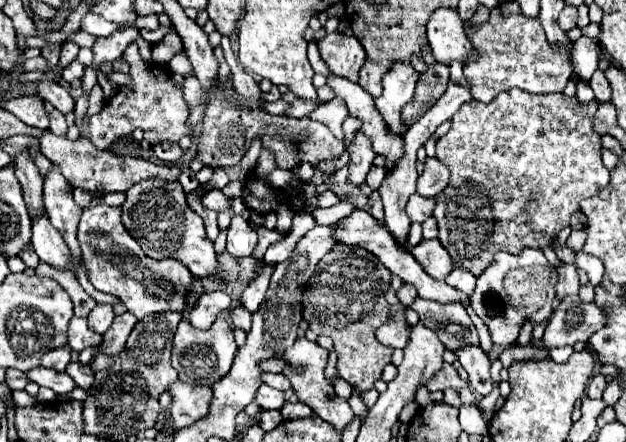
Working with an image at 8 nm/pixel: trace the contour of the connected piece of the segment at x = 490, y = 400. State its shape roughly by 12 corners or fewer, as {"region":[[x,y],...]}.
{"region":[[494,383],[493,392],[479,402],[479,407],[488,413],[495,412],[499,398],[499,385]]}

